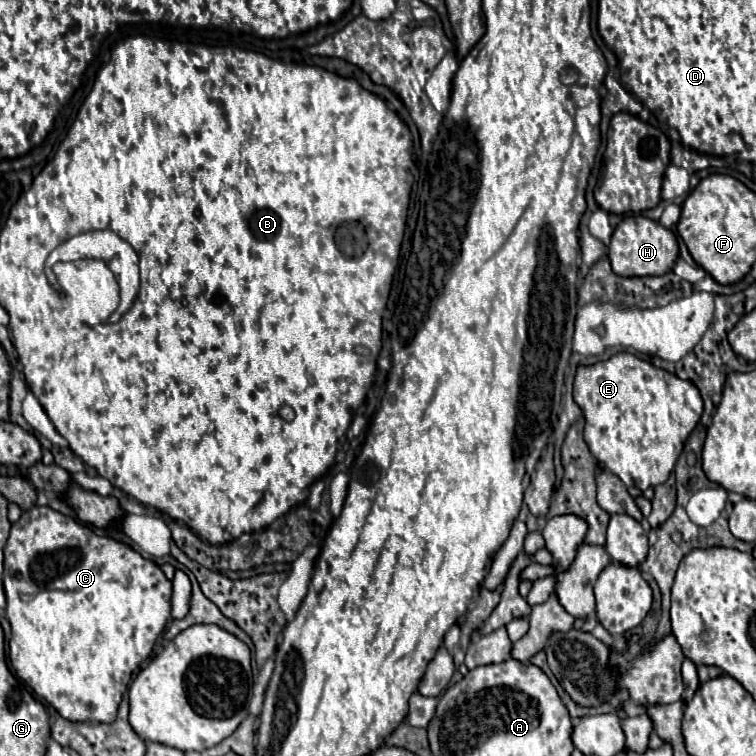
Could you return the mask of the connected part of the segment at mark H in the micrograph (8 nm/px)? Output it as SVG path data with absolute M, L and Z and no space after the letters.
M643 215L625 217L613 231L609 243L609 261L617 275L621 277L659 277L673 269L679 257L679 247L673 231L665 229L659 221Z

